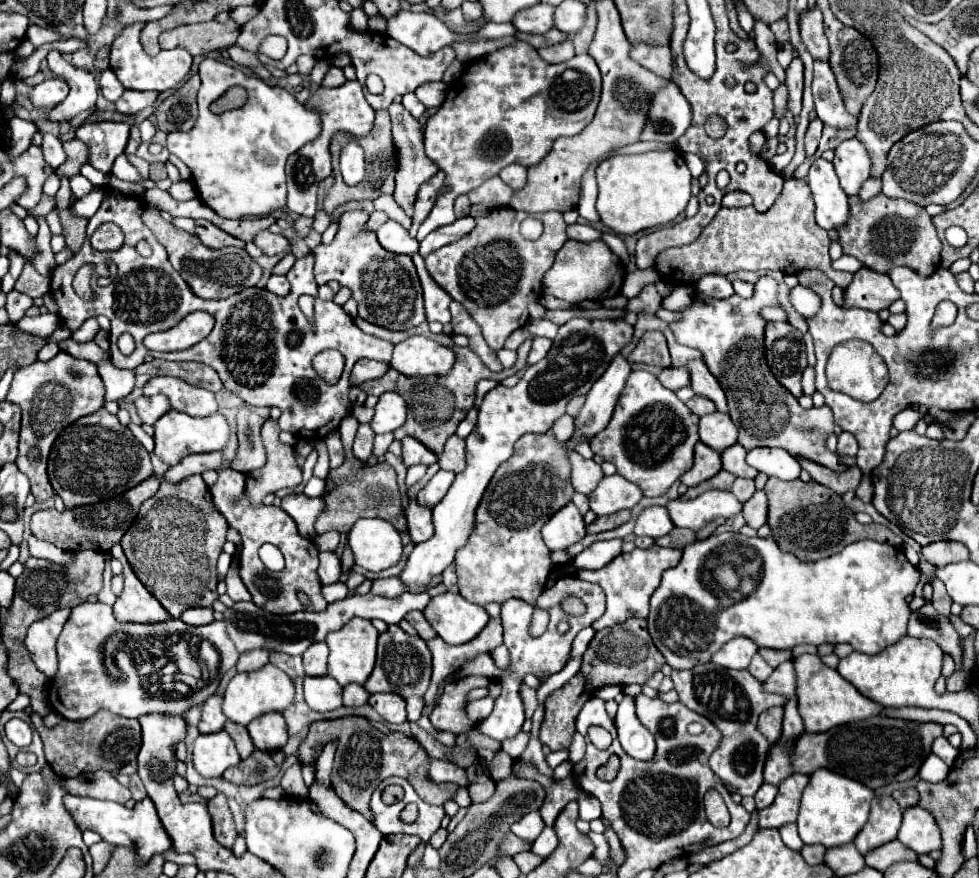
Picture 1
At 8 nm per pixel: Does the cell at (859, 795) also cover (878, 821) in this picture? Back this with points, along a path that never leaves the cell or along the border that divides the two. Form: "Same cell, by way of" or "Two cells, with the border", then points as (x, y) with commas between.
Two cells, with the border (854, 843), (857, 834), (868, 822), (872, 801), (876, 796)

